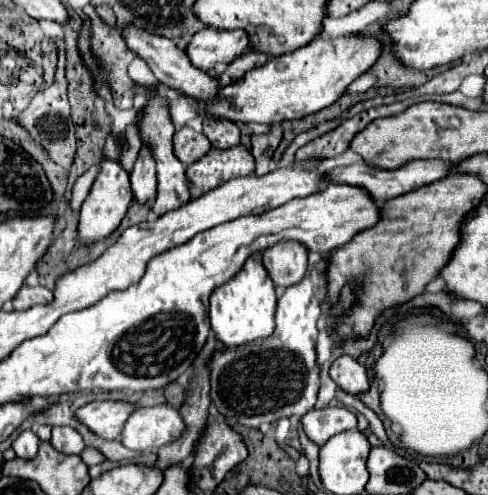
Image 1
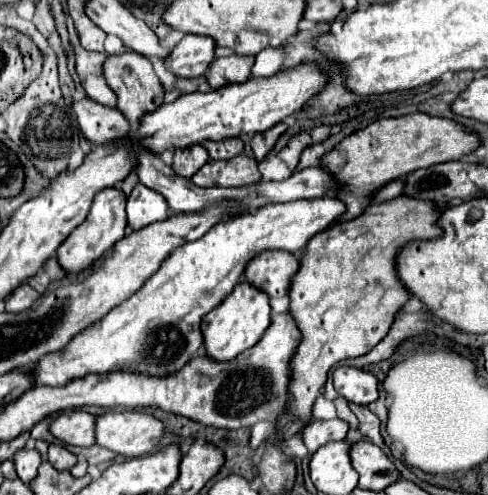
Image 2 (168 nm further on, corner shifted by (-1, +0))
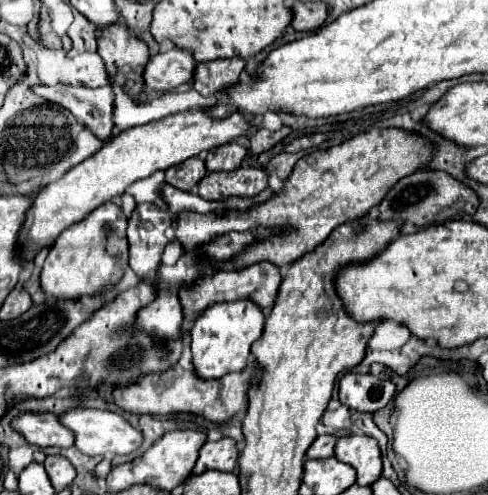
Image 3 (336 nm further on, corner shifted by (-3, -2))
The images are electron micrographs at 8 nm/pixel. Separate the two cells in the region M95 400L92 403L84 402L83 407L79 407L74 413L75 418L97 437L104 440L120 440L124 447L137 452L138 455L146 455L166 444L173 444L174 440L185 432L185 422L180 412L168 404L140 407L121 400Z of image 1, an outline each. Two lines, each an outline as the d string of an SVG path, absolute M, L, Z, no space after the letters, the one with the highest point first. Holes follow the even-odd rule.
M95 398L96 401L84 402L74 413L75 418L87 429L104 440L120 440L122 426L136 408L124 401L111 401Z
M168 404L149 407L136 405L122 426L120 441L124 447L146 455L174 440L185 432L185 422L178 410Z

